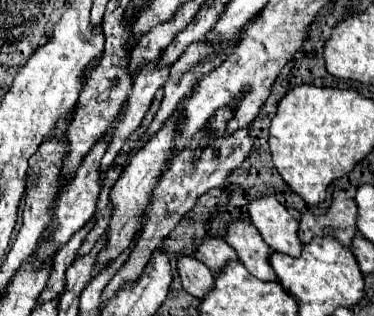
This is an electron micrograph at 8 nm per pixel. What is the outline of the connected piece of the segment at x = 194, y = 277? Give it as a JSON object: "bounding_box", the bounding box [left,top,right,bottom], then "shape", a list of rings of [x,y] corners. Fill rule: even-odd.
{"bounding_box":[178,255,214,299],"shape":[[[182,255],[178,259],[178,275],[180,275],[182,287],[198,299],[214,287],[212,271],[202,261],[198,261],[194,257]]]}

